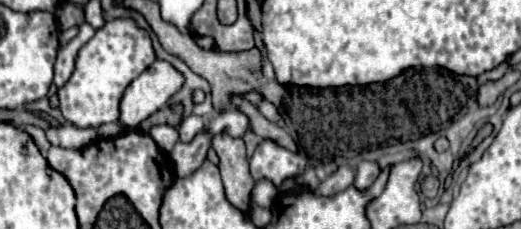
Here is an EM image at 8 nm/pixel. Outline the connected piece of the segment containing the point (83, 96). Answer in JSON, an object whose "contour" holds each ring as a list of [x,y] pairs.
{"contour":[[[132,19],[108,21],[80,49],[70,81],[58,89],[60,111],[76,127],[100,127],[118,121],[118,105],[124,89],[156,61],[150,37]]]}

